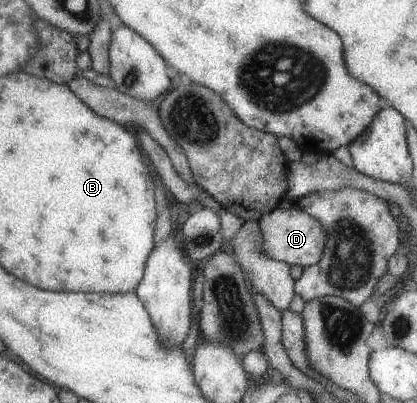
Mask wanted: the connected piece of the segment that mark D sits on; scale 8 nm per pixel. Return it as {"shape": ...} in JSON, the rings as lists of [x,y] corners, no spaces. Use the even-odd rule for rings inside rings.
{"shape":[[[278,206],[258,221],[260,244],[265,257],[287,264],[310,267],[321,257],[323,251],[323,230],[317,220],[307,216],[295,206]]]}

